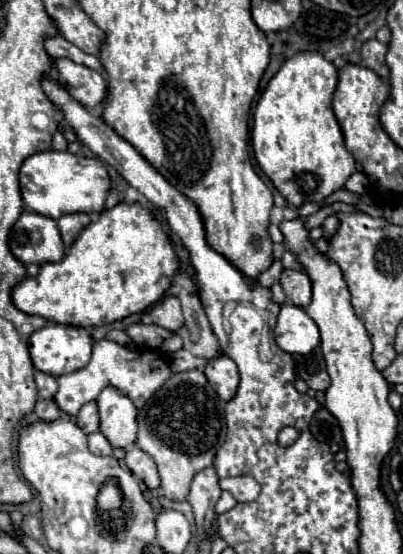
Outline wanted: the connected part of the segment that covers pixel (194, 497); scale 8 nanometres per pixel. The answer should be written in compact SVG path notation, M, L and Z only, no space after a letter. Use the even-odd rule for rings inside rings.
M206 468L202 472L198 472L192 480L190 486L190 494L188 494L188 502L192 504L194 510L194 518L196 518L196 528L198 528L198 536L202 538L214 524L214 506L220 498L220 486L218 486L218 476L214 472L214 468Z

